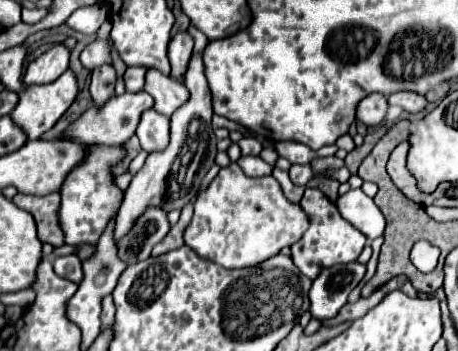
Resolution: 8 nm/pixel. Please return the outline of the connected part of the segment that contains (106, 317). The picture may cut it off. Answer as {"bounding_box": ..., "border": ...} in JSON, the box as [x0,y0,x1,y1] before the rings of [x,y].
{"bounding_box":[101,296,115,330],"border":[[[107,296],[103,298],[103,312],[101,312],[101,330],[107,330],[113,324],[113,316],[115,316],[115,306],[113,306],[113,298]]]}

